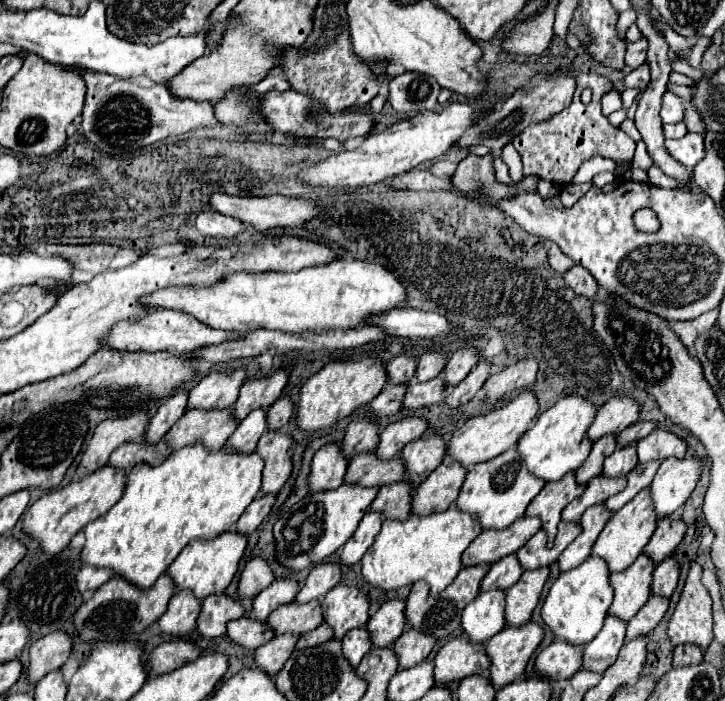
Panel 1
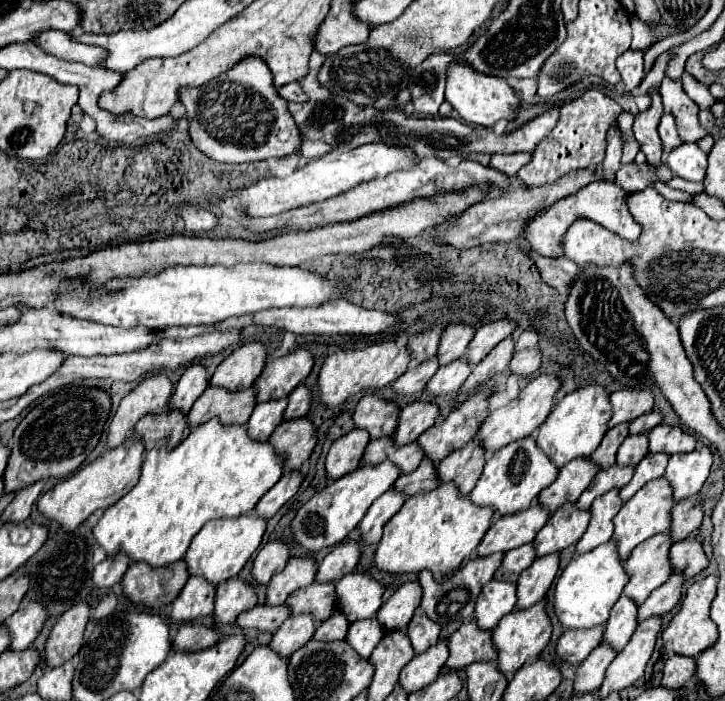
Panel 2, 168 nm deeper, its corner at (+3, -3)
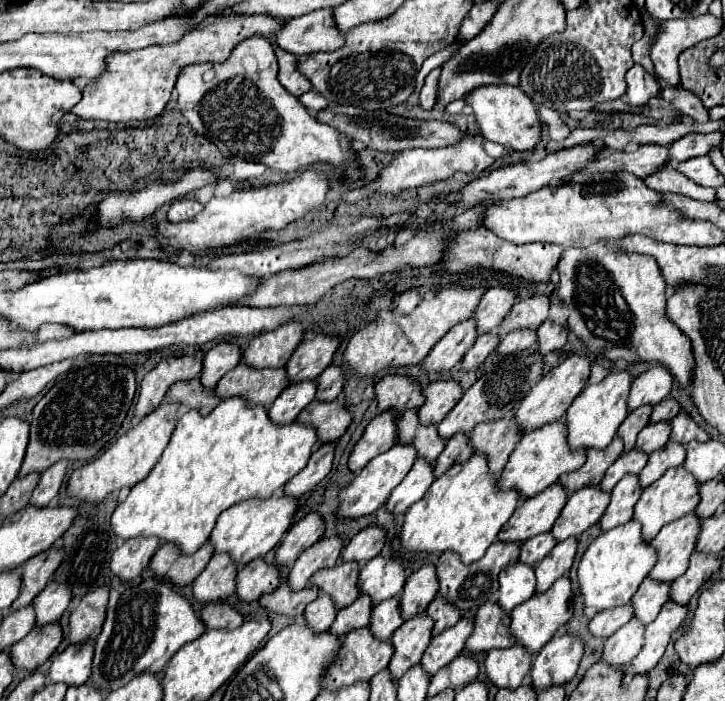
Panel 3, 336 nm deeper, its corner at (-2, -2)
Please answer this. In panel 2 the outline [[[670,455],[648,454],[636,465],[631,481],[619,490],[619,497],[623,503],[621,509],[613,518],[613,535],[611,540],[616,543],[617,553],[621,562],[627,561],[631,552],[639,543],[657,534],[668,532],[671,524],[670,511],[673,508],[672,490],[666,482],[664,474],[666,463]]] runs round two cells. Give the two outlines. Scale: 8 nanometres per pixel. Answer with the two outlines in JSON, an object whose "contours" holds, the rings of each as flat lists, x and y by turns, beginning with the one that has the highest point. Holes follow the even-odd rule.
{"contours":[[[648,454,644,459,641,459,641,462,634,467,635,472,631,481,619,490,622,503,629,501,634,493,649,481,664,476,669,457,670,455,667,454]],[[664,476,649,481,639,491,636,491,629,501,623,503,623,506,613,518,614,530,611,536,611,540,616,543,621,562,627,561,631,552,642,541,669,531,671,524,670,511,673,504,672,490,670,490,670,485,666,482]]]}

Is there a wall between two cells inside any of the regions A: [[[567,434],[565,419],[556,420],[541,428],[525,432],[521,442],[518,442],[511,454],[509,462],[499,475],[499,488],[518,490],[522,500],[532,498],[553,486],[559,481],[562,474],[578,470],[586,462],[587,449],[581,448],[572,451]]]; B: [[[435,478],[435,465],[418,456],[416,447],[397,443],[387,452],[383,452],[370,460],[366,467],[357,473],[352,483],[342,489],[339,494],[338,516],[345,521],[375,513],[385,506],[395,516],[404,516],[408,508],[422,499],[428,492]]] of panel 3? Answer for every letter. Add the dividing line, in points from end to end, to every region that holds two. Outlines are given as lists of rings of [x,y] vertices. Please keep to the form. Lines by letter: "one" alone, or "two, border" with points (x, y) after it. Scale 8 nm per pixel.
A: one
B: two, border (417, 455), (411, 468), (405, 474), (403, 480), (389, 494), (384, 505)

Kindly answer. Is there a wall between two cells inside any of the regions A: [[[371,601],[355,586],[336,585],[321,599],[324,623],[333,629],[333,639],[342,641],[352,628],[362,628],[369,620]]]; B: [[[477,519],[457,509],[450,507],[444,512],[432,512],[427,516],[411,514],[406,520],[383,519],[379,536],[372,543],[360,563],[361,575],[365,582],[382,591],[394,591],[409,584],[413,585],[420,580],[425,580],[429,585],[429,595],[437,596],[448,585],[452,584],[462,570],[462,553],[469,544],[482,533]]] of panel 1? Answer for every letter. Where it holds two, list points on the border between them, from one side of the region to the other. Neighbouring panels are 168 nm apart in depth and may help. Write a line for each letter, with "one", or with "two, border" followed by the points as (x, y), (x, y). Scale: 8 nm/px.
A: one
B: one

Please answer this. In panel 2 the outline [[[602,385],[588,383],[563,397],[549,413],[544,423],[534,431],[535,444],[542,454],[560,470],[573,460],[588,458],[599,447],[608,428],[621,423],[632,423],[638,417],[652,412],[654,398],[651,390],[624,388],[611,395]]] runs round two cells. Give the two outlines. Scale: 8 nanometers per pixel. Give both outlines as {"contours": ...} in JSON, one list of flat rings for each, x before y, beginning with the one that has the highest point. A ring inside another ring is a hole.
{"contours":[[[588,383,563,397,549,413,544,423,534,431,535,444,542,454,560,470,573,460,588,458,599,447,612,414,610,395,602,385]],[[624,388,610,395,612,414,608,428,613,428,621,423,632,423,638,417,652,412,654,398,651,390,637,390]]]}

